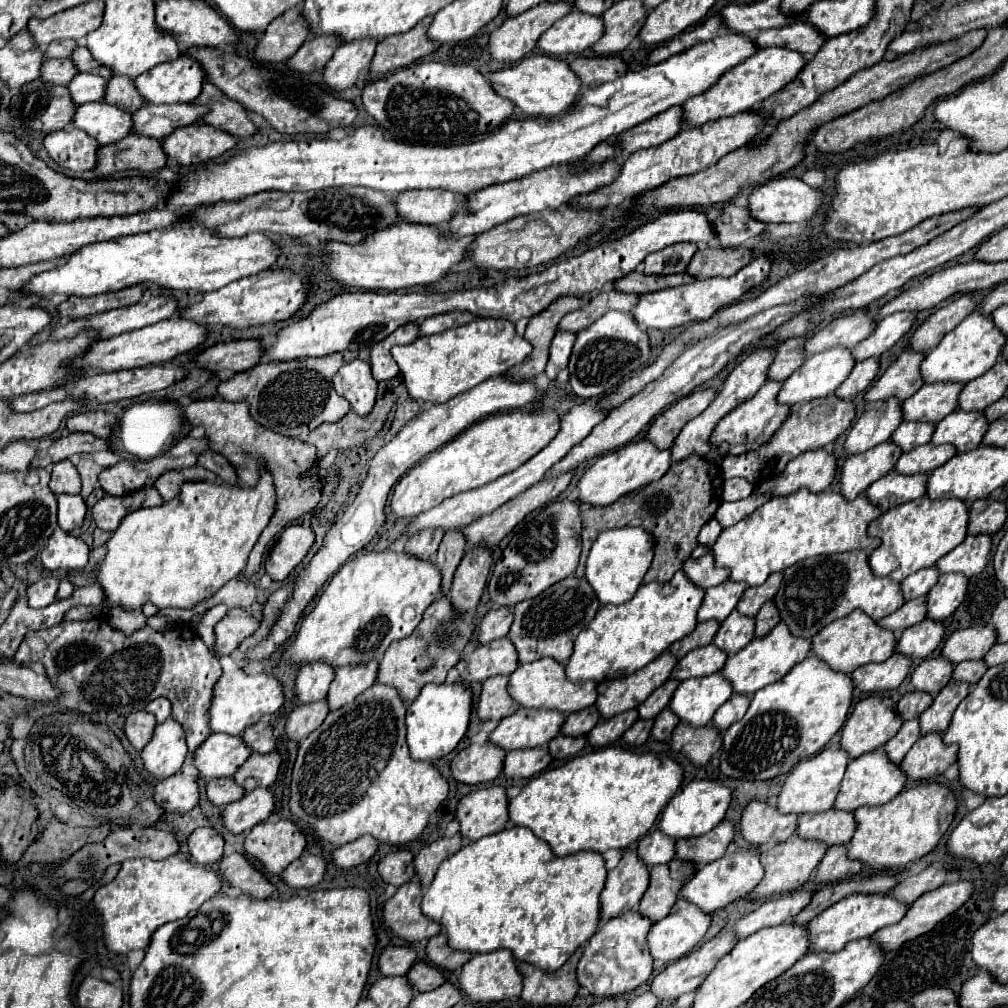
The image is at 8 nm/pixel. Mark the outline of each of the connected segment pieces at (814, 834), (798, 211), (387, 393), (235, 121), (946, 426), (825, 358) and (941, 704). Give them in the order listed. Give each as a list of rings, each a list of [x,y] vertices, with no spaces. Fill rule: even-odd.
[[[830,809],[824,813],[804,813],[798,819],[796,835],[804,839],[816,839],[832,845],[844,845],[852,839],[856,831],[856,819],[850,811]]]
[[[780,177],[780,179],[770,179],[764,185],[758,185],[748,197],[748,209],[750,209],[750,215],[762,223],[774,223],[774,225],[802,223],[802,221],[808,221],[818,211],[822,197],[824,197],[822,191],[808,187],[796,177]]]
[[[398,379],[382,381],[382,383],[380,383],[380,397],[378,397],[378,401],[376,401],[376,405],[374,405],[372,413],[368,413],[368,415],[360,417],[360,415],[356,415],[356,413],[352,413],[352,411],[350,411],[346,417],[342,417],[342,419],[340,419],[340,421],[336,421],[336,423],[324,423],[324,425],[320,425],[320,427],[316,427],[316,429],[312,431],[312,435],[310,435],[310,439],[308,439],[308,443],[316,445],[316,449],[318,449],[320,457],[324,457],[330,449],[346,451],[346,449],[350,449],[350,447],[362,445],[364,441],[372,439],[372,437],[374,437],[374,435],[382,429],[382,425],[386,423],[386,417],[388,417],[390,409],[394,407],[394,403],[396,403],[398,395],[402,395],[402,393],[406,393],[406,387],[404,387],[404,383],[402,383],[402,381],[398,381]]]
[[[206,83],[200,97],[194,101],[196,105],[208,105],[210,113],[204,117],[204,123],[228,131],[234,137],[250,137],[256,133],[256,125],[252,123],[246,107],[228,99],[214,83]]]
[[[956,409],[940,423],[936,423],[936,431],[930,443],[942,445],[950,443],[960,453],[970,451],[982,443],[984,433],[988,431],[988,419],[984,411],[960,411]]]
[[[832,347],[822,353],[816,353],[816,355],[808,357],[806,363],[784,381],[784,387],[778,393],[778,401],[788,403],[788,405],[796,405],[802,401],[812,401],[816,397],[826,397],[828,393],[832,393],[840,387],[840,383],[850,375],[854,365],[856,365],[856,359],[854,359],[852,351],[846,347]]]
[[[950,681],[934,697],[934,703],[918,717],[920,719],[920,727],[922,727],[922,735],[928,735],[932,731],[940,731],[940,733],[946,731],[946,727],[950,725],[952,713],[956,711],[960,701],[966,699],[968,691],[970,691],[970,683]]]

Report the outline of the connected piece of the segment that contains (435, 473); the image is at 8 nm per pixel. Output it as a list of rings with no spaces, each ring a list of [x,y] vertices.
[[[514,409],[486,417],[462,431],[456,439],[448,441],[442,449],[430,453],[424,461],[416,463],[396,485],[390,507],[396,517],[410,519],[440,505],[448,497],[482,487],[496,477],[518,469],[522,463],[542,451],[556,437],[558,429],[560,417],[552,409],[544,409],[538,413]]]

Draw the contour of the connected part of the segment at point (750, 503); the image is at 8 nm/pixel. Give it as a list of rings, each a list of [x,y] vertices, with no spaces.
[[[752,493],[750,497],[740,501],[721,502],[720,509],[716,511],[716,515],[714,515],[714,517],[720,521],[720,525],[722,525],[722,527],[730,527],[730,525],[734,525],[734,523],[742,521],[744,517],[748,517],[756,507],[764,505],[764,503],[771,498],[771,493],[764,495]]]

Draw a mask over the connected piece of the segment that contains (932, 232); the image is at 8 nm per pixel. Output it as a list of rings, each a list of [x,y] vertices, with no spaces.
[[[972,207],[972,209],[960,209],[960,211],[944,213],[944,215],[938,215],[938,217],[930,217],[930,219],[922,221],[920,225],[912,227],[910,231],[906,231],[906,233],[902,233],[902,235],[888,237],[888,239],[882,239],[882,241],[876,241],[876,243],[868,243],[868,245],[860,245],[860,247],[852,247],[852,249],[838,249],[838,251],[834,251],[834,253],[830,253],[830,255],[826,255],[826,257],[822,257],[822,259],[818,259],[818,261],[806,265],[804,269],[800,269],[800,271],[796,271],[796,273],[784,277],[784,279],[778,281],[774,287],[766,289],[760,297],[750,299],[750,301],[740,301],[740,303],[736,303],[736,305],[724,309],[722,313],[716,313],[710,321],[688,327],[688,329],[686,329],[682,335],[678,335],[668,347],[664,347],[664,351],[660,353],[660,357],[658,357],[652,365],[648,365],[646,369],[638,371],[632,379],[628,379],[624,385],[620,385],[616,393],[604,397],[604,399],[600,401],[600,405],[606,407],[606,409],[614,409],[614,407],[622,405],[624,401],[628,401],[630,397],[634,397],[636,393],[640,393],[648,381],[654,381],[656,377],[660,377],[660,373],[664,373],[664,369],[666,369],[668,365],[672,365],[672,361],[674,361],[688,345],[692,345],[692,343],[696,343],[696,341],[700,341],[700,339],[712,335],[714,331],[726,327],[726,325],[730,325],[730,323],[744,321],[746,317],[752,317],[752,315],[756,315],[756,313],[760,313],[760,311],[764,311],[764,309],[770,309],[770,307],[774,307],[774,305],[782,305],[782,303],[788,303],[788,301],[796,301],[796,299],[800,299],[802,295],[828,293],[828,291],[834,291],[834,289],[838,289],[838,287],[844,287],[846,283],[852,283],[852,281],[858,279],[862,273],[866,273],[870,267],[874,267],[876,263],[886,261],[886,259],[896,257],[896,255],[906,255],[906,253],[910,253],[910,251],[914,251],[914,249],[918,249],[918,247],[930,243],[934,237],[938,237],[938,235],[950,231],[954,225],[958,225],[958,223],[970,219],[976,211],[978,211],[978,207]]]

